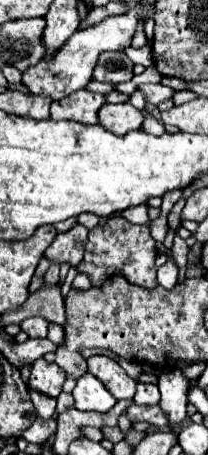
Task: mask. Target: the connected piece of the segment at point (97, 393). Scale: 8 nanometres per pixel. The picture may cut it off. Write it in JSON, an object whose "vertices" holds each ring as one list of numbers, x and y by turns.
{"vertices":[[85,373,77,379,77,387,73,389,73,397,75,397,75,407,79,411,105,413,117,403,115,397,103,387,103,383,99,383,99,379,95,379,89,373]]}

